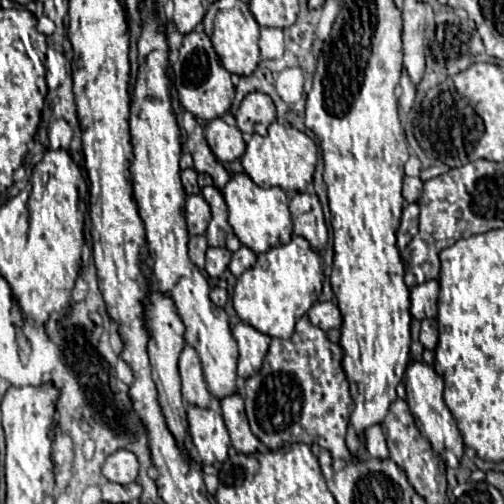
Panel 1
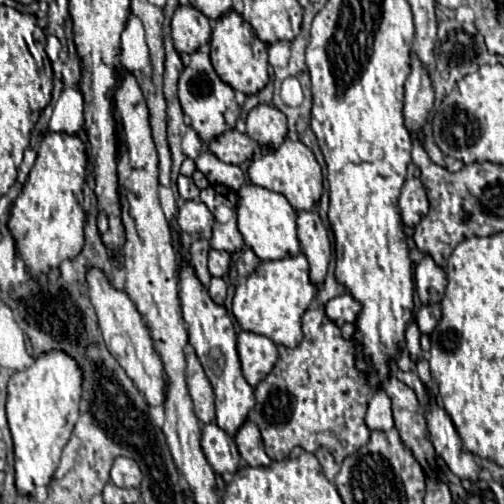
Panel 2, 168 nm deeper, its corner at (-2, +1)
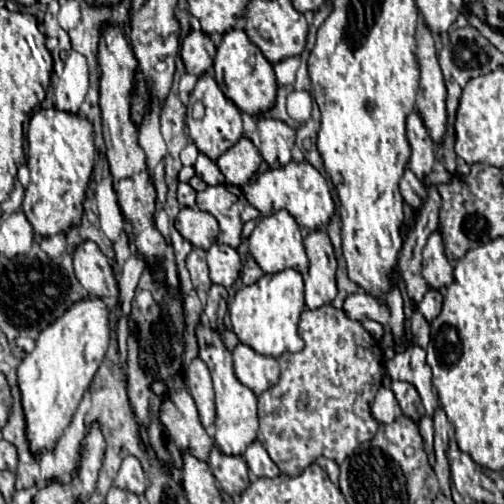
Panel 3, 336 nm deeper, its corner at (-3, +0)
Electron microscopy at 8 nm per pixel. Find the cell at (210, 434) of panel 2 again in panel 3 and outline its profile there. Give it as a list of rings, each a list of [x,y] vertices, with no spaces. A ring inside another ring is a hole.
[[[217,445],[209,453],[209,467],[215,475],[217,485],[229,493],[231,497],[237,497],[247,485],[249,485],[249,469],[243,457],[239,455],[225,455]]]

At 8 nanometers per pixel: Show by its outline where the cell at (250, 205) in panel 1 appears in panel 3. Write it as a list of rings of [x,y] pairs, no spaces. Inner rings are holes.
[[[279,209],[267,217],[261,217],[249,237],[249,253],[253,255],[253,259],[257,261],[257,265],[265,271],[265,273],[275,273],[279,269],[297,269],[299,273],[307,273],[307,255],[303,249],[303,235],[301,235],[301,227],[297,225],[297,221],[293,219],[293,215],[287,209]]]

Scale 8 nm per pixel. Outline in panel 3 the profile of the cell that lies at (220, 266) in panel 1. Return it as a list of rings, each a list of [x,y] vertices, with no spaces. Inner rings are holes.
[[[215,243],[207,251],[207,263],[209,263],[209,275],[213,283],[219,283],[223,287],[231,287],[241,271],[241,259],[239,253],[229,247]]]

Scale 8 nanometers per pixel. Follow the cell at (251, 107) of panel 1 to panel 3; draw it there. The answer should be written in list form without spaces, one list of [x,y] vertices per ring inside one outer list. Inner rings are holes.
[[[259,117],[257,129],[251,133],[251,141],[261,151],[269,167],[285,165],[291,159],[291,147],[295,143],[295,129],[291,129],[285,121]]]

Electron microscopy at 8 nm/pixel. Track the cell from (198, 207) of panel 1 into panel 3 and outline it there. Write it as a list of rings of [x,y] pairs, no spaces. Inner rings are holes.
[[[183,207],[175,219],[175,227],[193,247],[209,249],[217,241],[219,227],[215,217],[207,211]]]

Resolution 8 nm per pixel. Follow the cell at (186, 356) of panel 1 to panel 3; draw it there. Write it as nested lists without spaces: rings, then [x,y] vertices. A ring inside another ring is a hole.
[[[195,357],[187,367],[187,383],[189,383],[189,393],[193,395],[197,405],[201,425],[207,429],[215,421],[215,395],[209,369],[199,357]]]

